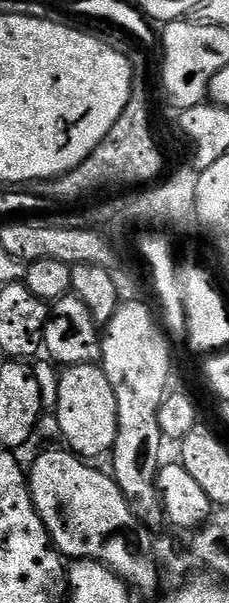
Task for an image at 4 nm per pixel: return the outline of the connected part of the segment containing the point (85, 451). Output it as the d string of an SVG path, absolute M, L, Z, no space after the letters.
M94 363L68 366L63 373L53 408L53 414L59 419L60 436L67 438L66 446L76 455L95 461L98 455L106 456L115 446L117 397L113 397L113 385L109 385L109 377L105 377L102 366Z

